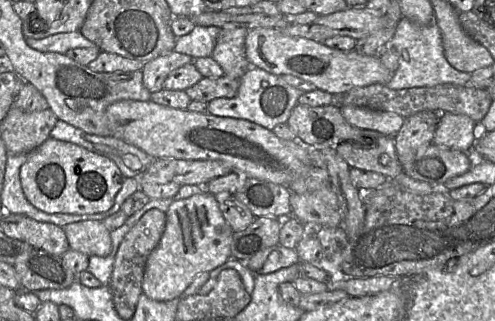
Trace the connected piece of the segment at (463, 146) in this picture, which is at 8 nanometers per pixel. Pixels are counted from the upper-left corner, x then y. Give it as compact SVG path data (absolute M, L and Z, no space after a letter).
M451 112L438 113L434 144L471 153L476 142L477 127L473 119Z

